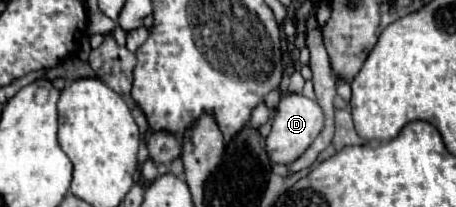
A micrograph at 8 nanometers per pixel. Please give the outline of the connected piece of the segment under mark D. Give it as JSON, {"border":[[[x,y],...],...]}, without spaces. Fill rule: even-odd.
{"border":[[[290,93],[288,97],[280,99],[278,113],[276,113],[274,121],[272,121],[272,131],[270,131],[268,139],[266,139],[266,153],[274,163],[290,165],[292,161],[296,161],[312,145],[312,141],[320,135],[322,129],[324,129],[322,107],[316,101],[312,101],[312,99],[304,97],[304,95]]]}

